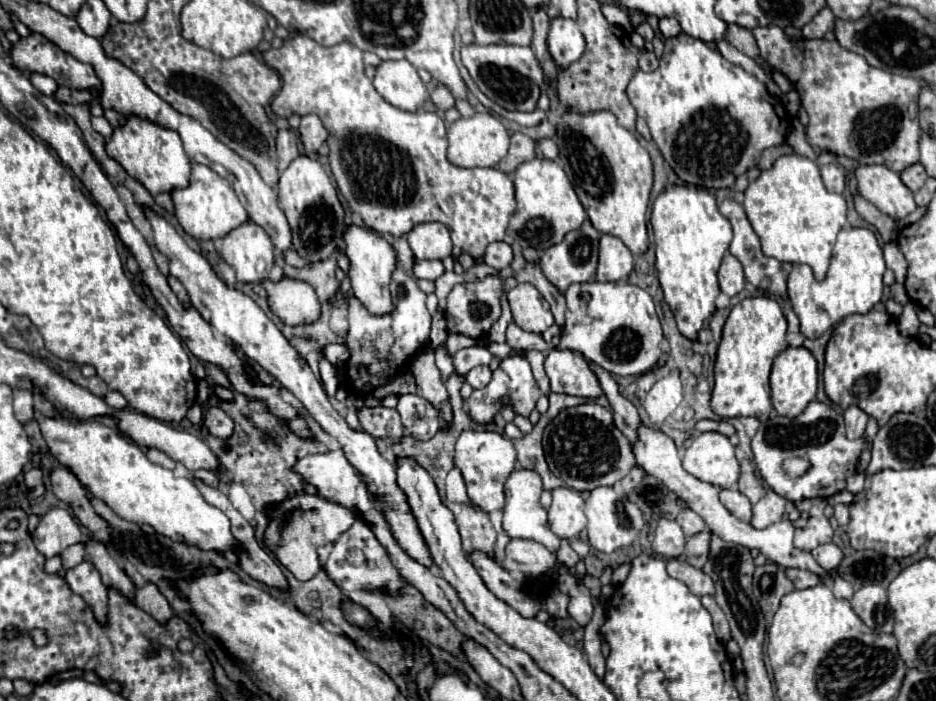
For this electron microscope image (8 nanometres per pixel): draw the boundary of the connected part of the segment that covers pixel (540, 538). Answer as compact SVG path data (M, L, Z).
M514 470L506 484L504 484L504 494L506 494L506 506L504 506L504 518L502 518L502 528L511 539L524 538L536 540L542 546L546 546L552 554L556 554L560 538L552 534L548 528L546 520L546 510L540 504L540 494L542 494L542 480L534 470Z

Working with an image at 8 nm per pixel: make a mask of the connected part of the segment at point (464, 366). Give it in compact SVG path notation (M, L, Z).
M474 346L474 348L464 348L464 350L456 352L452 358L454 358L454 370L456 370L456 374L466 376L466 372L472 370L474 366L490 364L492 354L486 348Z

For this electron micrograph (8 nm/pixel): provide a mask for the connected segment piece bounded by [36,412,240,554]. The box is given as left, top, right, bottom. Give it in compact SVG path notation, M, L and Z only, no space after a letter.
M36 412L36 420L40 422L42 436L52 456L72 470L76 478L120 518L134 524L150 524L158 534L184 544L194 544L202 550L224 554L240 548L230 532L230 520L226 514L208 504L192 480L176 476L172 470L150 462L144 452L116 428L98 420L74 424L60 416L46 418L40 412Z

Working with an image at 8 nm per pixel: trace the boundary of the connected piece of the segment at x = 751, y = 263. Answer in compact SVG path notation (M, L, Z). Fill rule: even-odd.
M724 200L720 204L720 212L730 220L732 228L734 228L734 240L730 242L730 254L738 258L738 262L742 264L744 268L744 276L746 276L746 282L750 282L752 286L768 292L768 294L774 294L774 296L780 296L782 300L788 300L788 294L786 294L786 278L792 270L792 266L788 262L780 262L776 258L766 258L762 254L762 248L760 248L760 238L756 236L756 232L752 230L748 218L746 218L746 212L744 208L734 202L734 200Z

